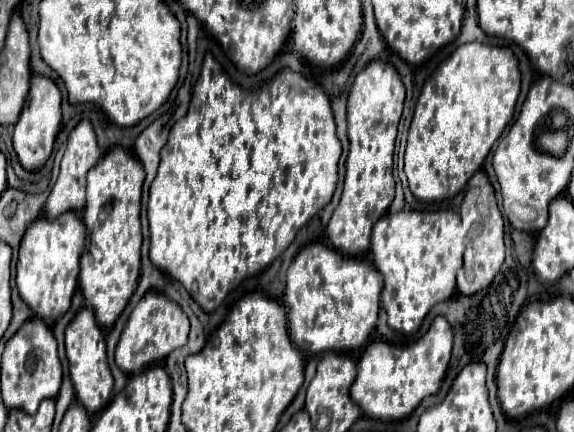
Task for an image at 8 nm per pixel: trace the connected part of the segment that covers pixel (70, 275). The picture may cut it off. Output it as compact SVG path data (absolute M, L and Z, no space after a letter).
M66 212L56 220L38 218L28 226L16 266L16 286L22 300L30 306L30 310L44 320L58 320L62 314L70 310L72 294L78 284L80 256L84 250L86 228L76 212Z

